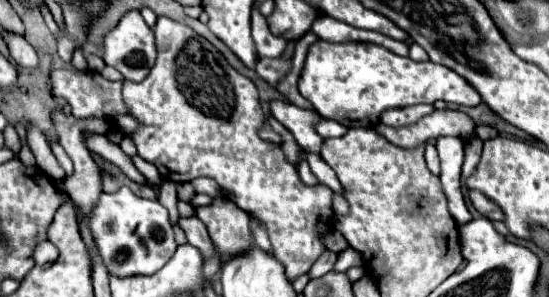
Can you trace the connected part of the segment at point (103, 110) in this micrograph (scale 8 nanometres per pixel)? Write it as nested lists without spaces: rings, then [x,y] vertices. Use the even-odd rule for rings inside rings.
[[[158,17],[154,35],[158,47],[156,65],[144,81],[124,81],[126,107],[122,107],[122,81],[108,81],[100,73],[92,71],[52,71],[54,95],[64,97],[72,107],[72,115],[78,119],[100,117],[112,121],[118,113],[126,113],[128,109],[128,115],[132,115],[140,123],[140,127],[130,135],[130,139],[136,143],[138,155],[144,161],[158,167],[162,179],[175,183],[190,182],[197,177],[214,179],[220,185],[226,199],[236,203],[242,211],[246,211],[250,217],[254,217],[260,225],[266,227],[268,239],[274,247],[274,257],[286,267],[288,279],[294,281],[298,275],[308,273],[312,263],[326,249],[320,237],[334,225],[332,191],[326,185],[304,185],[298,177],[296,167],[286,161],[280,145],[262,141],[258,137],[258,129],[264,123],[264,113],[258,101],[258,89],[248,77],[240,75],[234,67],[230,67],[224,55],[210,41],[200,37],[188,25],[166,17]]]

